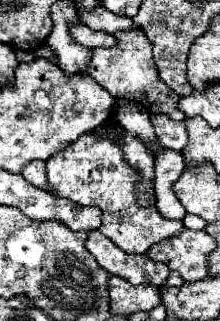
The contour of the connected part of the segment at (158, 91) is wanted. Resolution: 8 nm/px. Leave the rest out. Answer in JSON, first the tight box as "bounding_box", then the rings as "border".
{"bounding_box":[85,29,185,119],"border":[[[135,29],[135,31],[119,31],[115,33],[115,37],[117,37],[115,47],[93,49],[93,59],[85,73],[89,73],[115,99],[141,101],[151,113],[165,113],[171,119],[185,119],[185,115],[177,109],[179,95],[171,93],[171,87],[167,87],[159,79],[159,73],[153,61],[153,53],[151,53],[151,41],[147,39],[147,35]]]}

